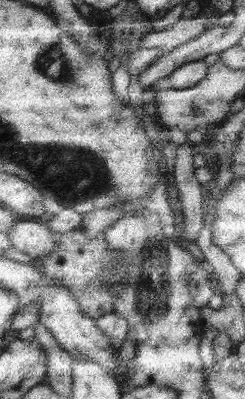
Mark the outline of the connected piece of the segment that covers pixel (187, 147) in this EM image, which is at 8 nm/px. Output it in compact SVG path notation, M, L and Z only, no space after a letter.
M187 140L178 145L176 161L173 165L173 181L181 199L187 239L196 239L199 230L204 226L206 214L203 186L196 176L196 168L193 164L196 153L193 141Z

